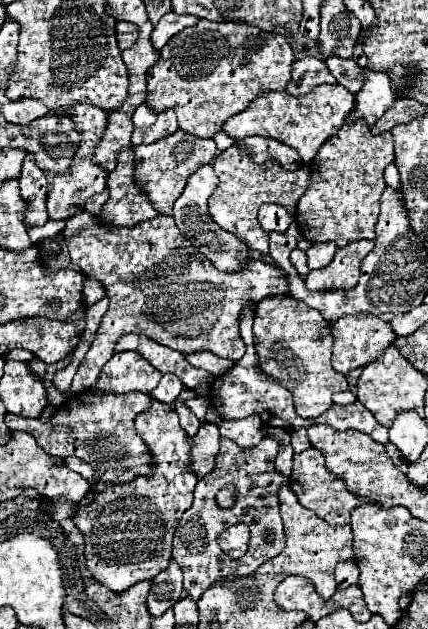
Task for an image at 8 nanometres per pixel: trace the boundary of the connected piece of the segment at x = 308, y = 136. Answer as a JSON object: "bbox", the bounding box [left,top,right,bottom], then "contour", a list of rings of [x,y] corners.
{"bbox":[223,85,355,163],"contour":[[[319,85],[303,97],[293,97],[285,91],[269,91],[255,97],[255,101],[251,101],[245,111],[237,113],[235,117],[229,117],[223,125],[223,131],[235,141],[241,141],[251,135],[281,141],[297,149],[305,163],[311,163],[319,151],[319,145],[331,139],[345,123],[345,117],[353,109],[353,103],[355,95],[343,89],[341,85]]]}

